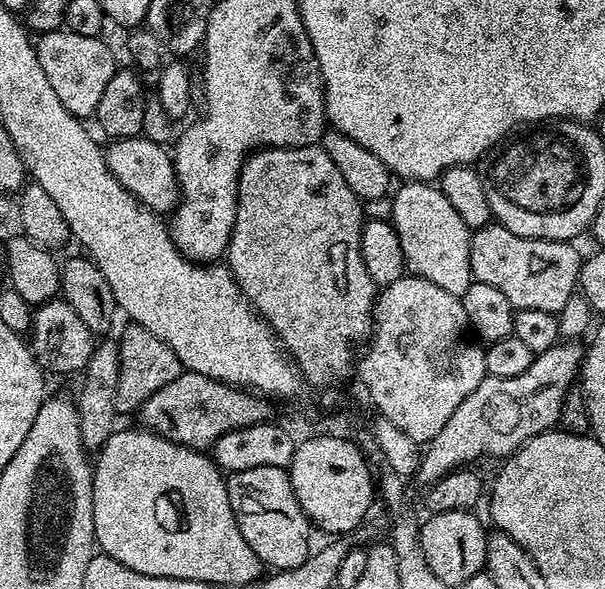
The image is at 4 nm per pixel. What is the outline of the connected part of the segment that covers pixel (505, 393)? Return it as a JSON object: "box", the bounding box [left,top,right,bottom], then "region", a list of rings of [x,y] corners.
{"box":[417,339,585,487],"region":[[[575,339],[560,340],[558,345],[549,347],[549,351],[538,354],[529,371],[521,371],[521,375],[513,375],[513,379],[484,377],[482,383],[453,411],[453,415],[449,415],[445,427],[437,431],[432,441],[426,442],[419,458],[417,481],[420,481],[420,486],[426,487],[437,483],[447,473],[470,466],[472,464],[470,461],[477,460],[479,456],[506,459],[529,439],[554,430],[559,425],[561,407],[565,403],[567,393],[576,384],[581,373],[585,349],[582,344],[580,346],[578,344],[580,342]]]}

